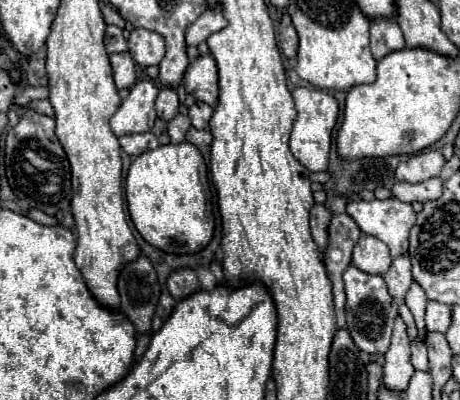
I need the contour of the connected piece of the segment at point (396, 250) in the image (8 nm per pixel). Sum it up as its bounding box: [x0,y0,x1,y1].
[347,197,415,259]

